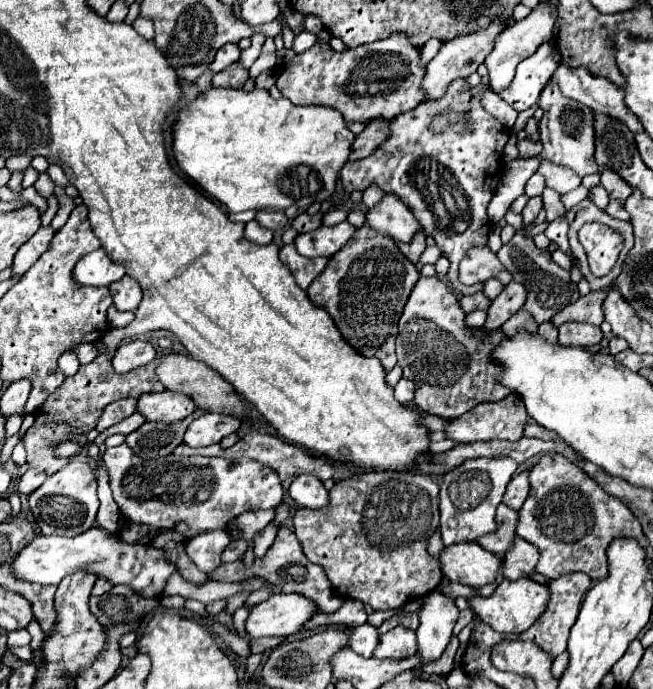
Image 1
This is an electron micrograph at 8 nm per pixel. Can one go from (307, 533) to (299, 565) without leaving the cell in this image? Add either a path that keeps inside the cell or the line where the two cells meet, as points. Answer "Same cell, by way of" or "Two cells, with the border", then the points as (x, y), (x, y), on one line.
Two cells, with the border (292, 527), (298, 541), (301, 543), (304, 555), (312, 563), (320, 565), (326, 574), (327, 580), (331, 583), (332, 589)

